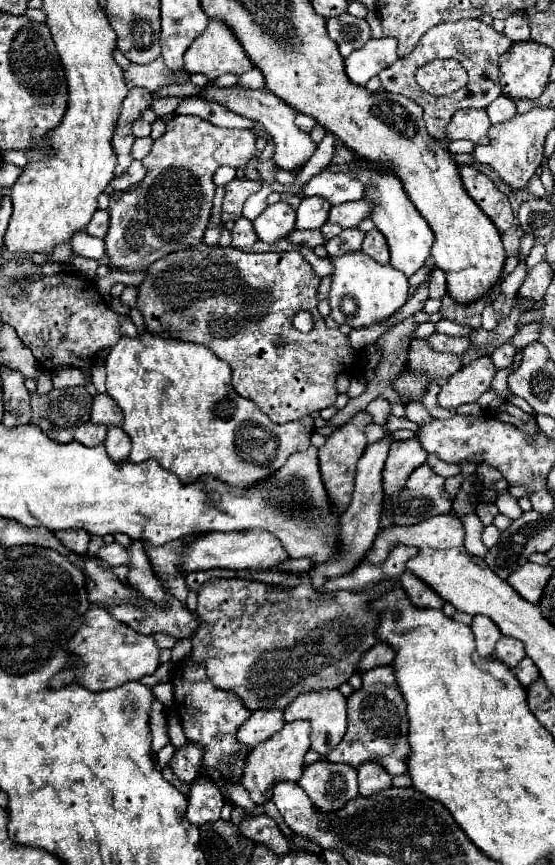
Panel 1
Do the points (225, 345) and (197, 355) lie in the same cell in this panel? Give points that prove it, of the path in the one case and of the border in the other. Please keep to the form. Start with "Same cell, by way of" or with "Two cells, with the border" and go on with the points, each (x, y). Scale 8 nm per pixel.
Two cells, with the border (163, 337), (203, 345), (203, 347), (210, 349), (219, 359), (226, 361), (231, 366), (232, 385)

